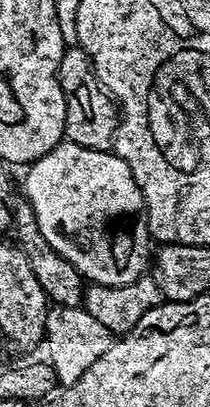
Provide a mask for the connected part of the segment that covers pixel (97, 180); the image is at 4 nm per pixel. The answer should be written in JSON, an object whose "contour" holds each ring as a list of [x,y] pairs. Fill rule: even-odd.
{"contour":[[[61,141],[57,147],[50,149],[50,153],[46,153],[40,159],[35,159],[25,171],[28,172],[24,175],[22,194],[27,199],[28,204],[32,206],[34,217],[36,218],[36,227],[42,233],[46,245],[50,245],[50,249],[56,251],[56,254],[60,255],[64,262],[79,268],[81,275],[84,276],[89,284],[98,286],[130,285],[131,282],[134,282],[135,279],[143,276],[149,270],[150,253],[148,257],[148,243],[150,244],[150,236],[148,233],[148,220],[144,210],[144,198],[138,189],[138,181],[134,181],[134,173],[130,173],[130,165],[126,165],[126,161],[122,161],[122,157],[118,157],[112,151],[86,149],[77,143]],[[72,246],[80,247],[80,259],[72,252]]]}

